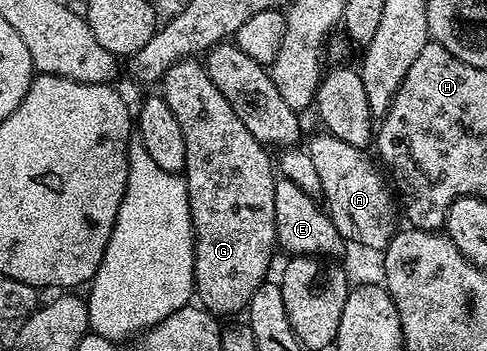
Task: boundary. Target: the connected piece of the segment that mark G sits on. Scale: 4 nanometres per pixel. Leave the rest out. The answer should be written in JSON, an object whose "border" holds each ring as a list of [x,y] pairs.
{"border":[[[197,58],[181,59],[160,80],[160,94],[168,101],[169,108],[180,121],[184,132],[186,169],[184,178],[188,189],[190,212],[194,222],[194,289],[201,306],[213,315],[225,317],[237,311],[245,312],[252,301],[252,293],[267,282],[270,262],[276,252],[276,167],[267,148],[252,133],[248,133],[244,121],[236,117],[232,105],[216,89],[212,77]]]}

